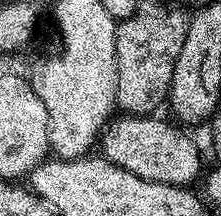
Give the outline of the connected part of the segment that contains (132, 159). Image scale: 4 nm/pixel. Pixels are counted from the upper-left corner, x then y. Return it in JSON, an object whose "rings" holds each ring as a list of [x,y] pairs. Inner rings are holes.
{"rings":[[[120,115],[112,119],[101,133],[101,155],[104,160],[113,162],[133,174],[137,178],[145,178],[149,182],[165,182],[166,184],[177,184],[180,186],[191,186],[204,175],[203,156],[199,153],[199,148],[183,132],[178,132],[171,124],[166,124],[163,120],[155,120],[154,115],[150,116],[129,116]]]}

